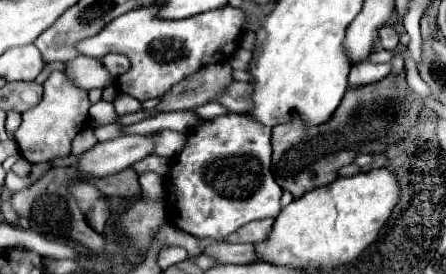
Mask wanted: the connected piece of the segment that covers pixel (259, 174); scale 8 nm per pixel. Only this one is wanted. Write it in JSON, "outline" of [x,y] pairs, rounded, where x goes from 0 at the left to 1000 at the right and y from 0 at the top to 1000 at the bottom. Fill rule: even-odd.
{"outline":[[[531,412],[446,442],[419,493],[415,544],[383,595],[374,704],[379,807],[401,836],[433,836],[433,858],[446,872],[473,865],[496,880],[558,807],[621,792],[635,690],[608,631],[608,471]]]}

